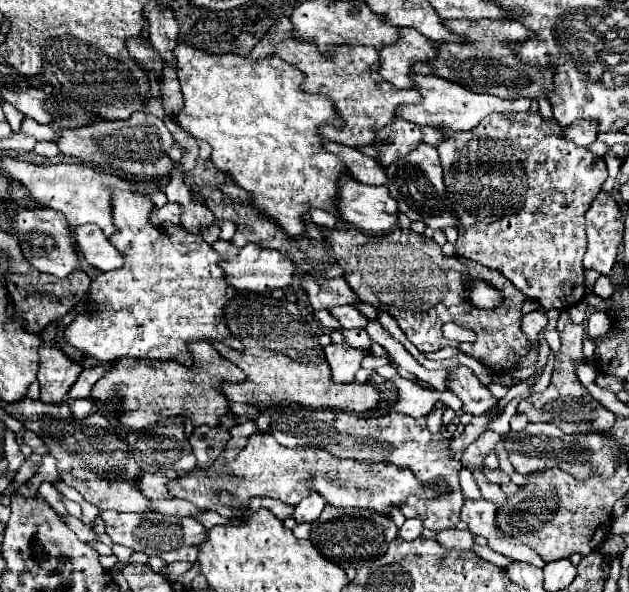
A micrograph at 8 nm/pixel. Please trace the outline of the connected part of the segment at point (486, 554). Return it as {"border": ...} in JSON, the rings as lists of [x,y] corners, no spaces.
{"border":[[[474,544],[473,551],[477,556],[480,558],[483,558],[484,560],[487,560],[500,568],[505,568],[505,566],[508,566],[509,564],[512,564],[515,562],[514,560],[511,560],[510,558],[507,558],[506,556],[503,556],[495,551],[493,551],[489,546],[481,546],[478,544]]]}

